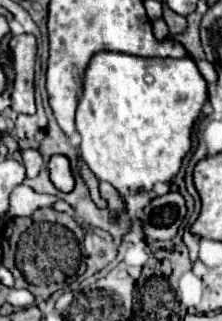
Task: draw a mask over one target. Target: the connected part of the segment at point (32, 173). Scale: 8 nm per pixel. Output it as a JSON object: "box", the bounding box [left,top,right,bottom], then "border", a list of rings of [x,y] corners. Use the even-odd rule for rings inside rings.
{"box":[23,150,43,178],"border":[[[23,150],[23,166],[25,166],[25,176],[27,178],[35,178],[43,166],[41,154],[37,150]]]}

